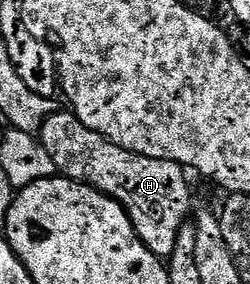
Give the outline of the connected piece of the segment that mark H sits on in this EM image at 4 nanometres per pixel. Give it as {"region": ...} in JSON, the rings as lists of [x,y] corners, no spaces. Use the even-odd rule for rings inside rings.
{"region":[[[49,115],[42,125],[46,130],[45,143],[50,143],[50,151],[58,155],[56,167],[62,163],[58,171],[63,176],[77,179],[79,183],[88,183],[115,199],[130,215],[142,244],[162,257],[169,256],[183,230],[182,222],[192,211],[192,207],[182,207],[182,203],[178,203],[178,199],[182,199],[182,191],[178,191],[178,171],[170,167],[172,161],[125,151],[92,129],[82,131],[84,124],[78,127],[81,121],[74,123],[74,120],[76,116],[72,119],[53,119]]]}

